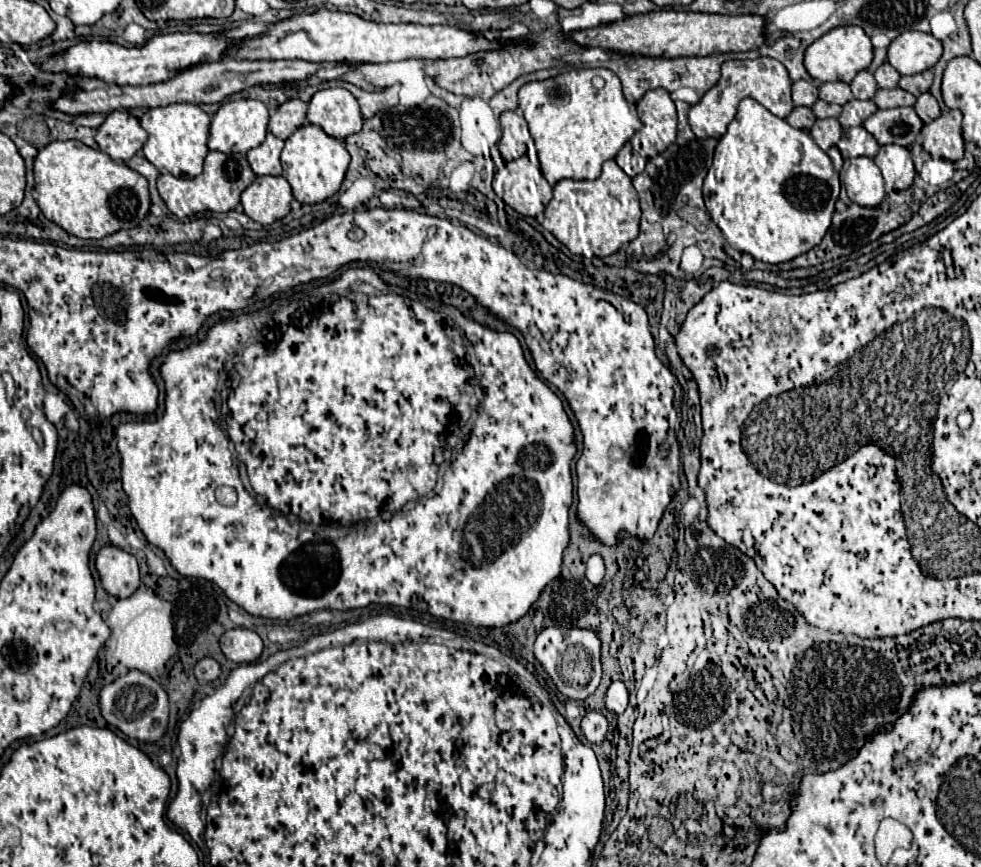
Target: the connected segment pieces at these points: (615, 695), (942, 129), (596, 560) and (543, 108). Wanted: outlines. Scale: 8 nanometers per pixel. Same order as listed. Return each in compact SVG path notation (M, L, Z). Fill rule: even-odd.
M613 681L605 693L605 705L609 711L621 715L627 709L629 703L629 691L623 681Z
M959 109L947 111L935 121L923 125L923 149L931 153L931 157L959 161L963 159L963 137L961 137L961 119L963 113Z
M593 555L593 557L587 561L585 577L587 577L589 583L601 585L601 581L603 581L603 577L605 577L605 565L603 565L603 559L601 559L599 555Z
M571 69L547 81L527 83L519 89L519 108L513 111L521 111L529 123L527 129L531 131L534 146L525 154L538 157L549 185L561 179L597 179L601 165L613 159L641 127L636 106L627 103L619 77L609 69ZM595 75L605 79L603 89L591 85Z

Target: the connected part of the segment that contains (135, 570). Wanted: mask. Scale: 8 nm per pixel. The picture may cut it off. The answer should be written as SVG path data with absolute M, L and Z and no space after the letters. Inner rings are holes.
M107 545L97 553L95 567L105 591L113 597L129 597L141 585L139 563L135 555L115 545Z

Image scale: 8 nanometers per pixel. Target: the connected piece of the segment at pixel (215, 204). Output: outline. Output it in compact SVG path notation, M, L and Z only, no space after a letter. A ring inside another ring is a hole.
M209 151L205 157L205 167L203 173L189 179L189 177L173 177L171 173L161 173L157 179L157 189L161 199L165 201L167 209L177 215L179 219L191 217L201 211L217 211L217 213L227 213L239 205L239 197L245 187L249 187L255 179L255 173L251 171L245 155L241 153L219 153L219 151Z

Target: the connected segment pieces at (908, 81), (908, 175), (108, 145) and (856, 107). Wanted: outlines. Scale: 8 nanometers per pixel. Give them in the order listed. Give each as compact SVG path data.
M927 69L927 71L917 73L917 75L911 75L911 77L901 77L899 87L905 89L905 91L909 91L909 93L913 93L915 97L919 97L921 93L929 91L931 83L933 83L933 71Z
M883 145L875 157L877 167L883 173L887 189L907 189L913 183L915 167L907 147L901 145Z
M113 111L97 129L95 141L113 161L127 161L145 145L147 133L129 111Z
M853 99L843 105L843 113L839 115L839 123L842 127L855 127L855 125L861 125L875 111L877 111L877 105L873 101Z

